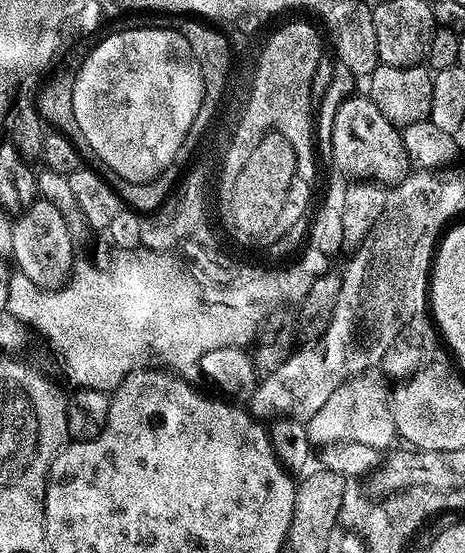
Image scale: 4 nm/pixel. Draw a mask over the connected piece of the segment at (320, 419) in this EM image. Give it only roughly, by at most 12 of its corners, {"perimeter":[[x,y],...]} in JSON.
{"perimeter":[[376,369],[350,376],[308,419],[314,445],[380,452],[398,436]]}

